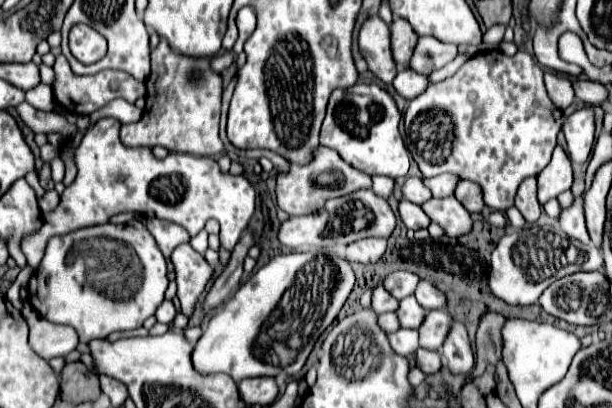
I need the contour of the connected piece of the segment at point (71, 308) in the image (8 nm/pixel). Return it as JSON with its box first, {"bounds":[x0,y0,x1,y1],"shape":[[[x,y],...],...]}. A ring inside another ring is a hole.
{"bounds":[29,221,167,343],"shape":[[[135,221],[135,225],[105,223],[67,233],[63,237],[53,237],[49,241],[45,257],[29,281],[29,303],[43,319],[57,325],[71,325],[77,331],[79,341],[89,343],[97,337],[107,337],[113,331],[141,327],[163,301],[167,283],[165,257],[141,221]],[[85,243],[89,253],[79,253],[85,249]],[[67,253],[81,259],[85,269],[85,287],[69,275],[65,265]]]}

